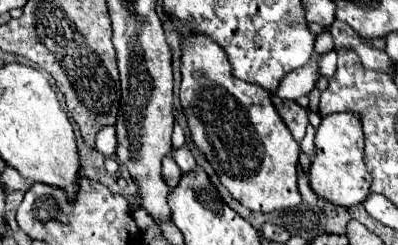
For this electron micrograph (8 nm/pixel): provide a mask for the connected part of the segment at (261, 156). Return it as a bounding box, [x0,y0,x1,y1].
[179,33,303,213]

